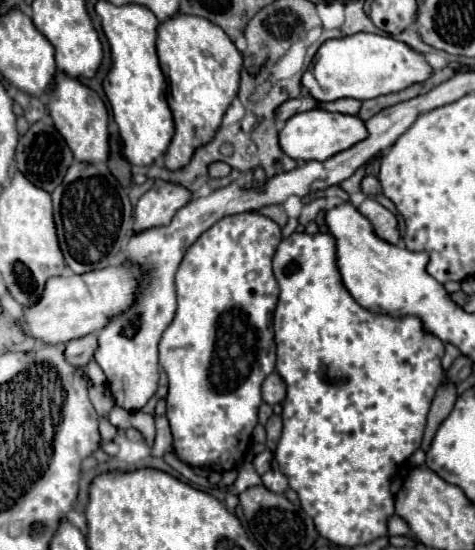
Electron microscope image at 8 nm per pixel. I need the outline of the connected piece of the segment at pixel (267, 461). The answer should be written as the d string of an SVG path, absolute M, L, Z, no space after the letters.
M263 451L263 453L259 453L255 459L253 459L253 467L255 467L255 471L259 473L259 475L263 475L269 467L271 467L271 459L273 459L273 455L271 455L271 451Z

